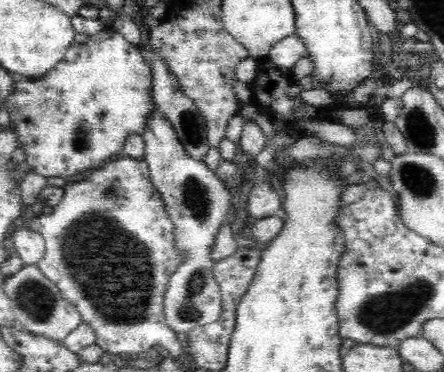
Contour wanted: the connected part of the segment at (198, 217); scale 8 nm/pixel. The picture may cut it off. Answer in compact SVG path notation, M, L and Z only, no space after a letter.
M155 109L147 119L144 126L142 137L145 143L144 159L148 164L151 182L159 193L163 202L166 204L166 212L170 220L174 222L174 236L179 250L186 254L187 259L179 266L167 284L164 294L164 315L169 328L178 332L189 332L196 326L208 325L219 320L222 314L222 300L220 297L220 287L216 283L215 276L212 275L212 264L215 260L211 257L211 250L217 238L219 228L226 224L226 214L231 209L231 192L227 191L225 184L217 174L207 167L202 160L191 158L186 152L185 147L179 141L171 121L163 115L161 109Z

